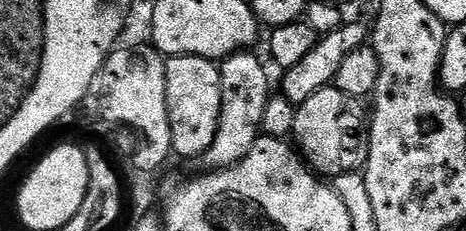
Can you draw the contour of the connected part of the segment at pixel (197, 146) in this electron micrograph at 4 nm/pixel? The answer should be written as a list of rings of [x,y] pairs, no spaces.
[[[179,55],[166,60],[165,70],[167,71],[167,119],[171,119],[173,153],[181,157],[204,158],[211,143],[215,143],[221,118],[221,70],[218,62],[191,55]]]

